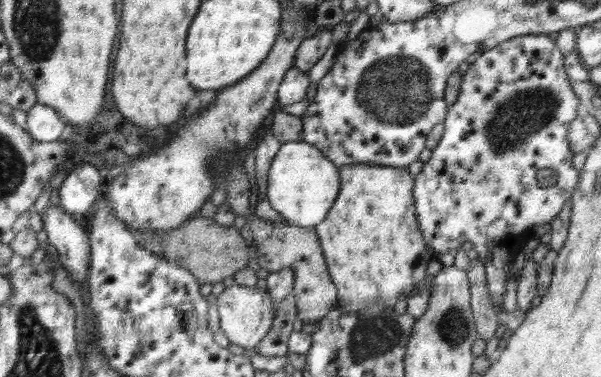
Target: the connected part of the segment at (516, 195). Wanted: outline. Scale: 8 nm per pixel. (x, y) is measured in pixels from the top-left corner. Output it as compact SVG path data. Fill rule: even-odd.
M548 34L513 37L512 40L506 40L502 44L498 44L497 47L481 53L480 57L469 65L468 70L463 75L461 90L456 98L455 104L449 107L449 113L443 121L444 134L440 141L438 141L438 144L432 149L430 159L428 159L428 162L423 163L422 171L417 175L418 189L413 189L413 196L418 197L417 220L422 221L422 237L425 238L426 242L429 242L429 246L434 249L437 257L443 253L454 251L462 247L464 241L469 241L472 248L477 252L476 261L483 263L485 267L487 290L491 296L491 303L495 303L495 305L504 303L505 291L507 291L507 283L509 283L510 263L515 258L504 257L504 255L502 257L500 255L496 257L494 255L496 247L500 247L500 241L506 239L508 235L520 235L520 233L524 233L526 229L531 229L535 225L542 223L549 224L561 213L561 209L565 207L565 204L572 199L573 192L580 183L580 171L572 165L574 153L570 147L568 137L570 125L579 116L576 112L578 105L580 105L580 99L574 93L571 82L566 75L565 67L563 66L563 55L558 49L558 46L556 46L555 41ZM540 169L556 170L558 174L556 184L541 187L541 184L536 179L536 173Z

